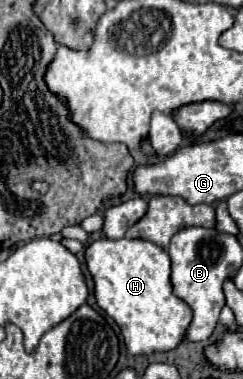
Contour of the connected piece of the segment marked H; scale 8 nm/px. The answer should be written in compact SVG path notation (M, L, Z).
M99 238L85 248L85 264L93 278L95 300L121 328L129 354L167 352L183 340L191 308L171 292L171 262L161 246L141 238Z

